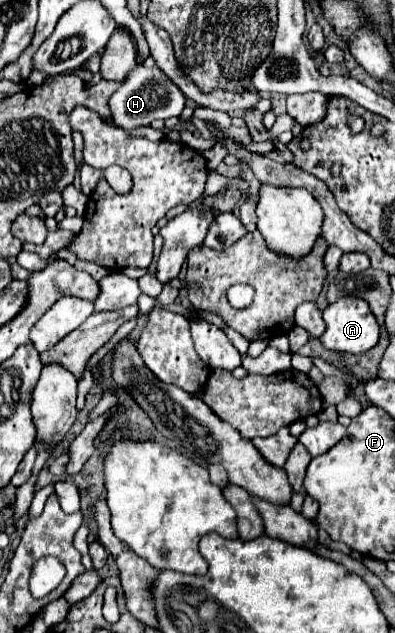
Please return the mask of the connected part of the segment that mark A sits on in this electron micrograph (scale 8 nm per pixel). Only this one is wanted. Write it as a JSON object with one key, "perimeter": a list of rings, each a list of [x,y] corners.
{"perimeter":[[[340,297],[324,309],[326,331],[322,345],[332,351],[366,353],[378,343],[378,323],[368,303],[360,297]]]}

